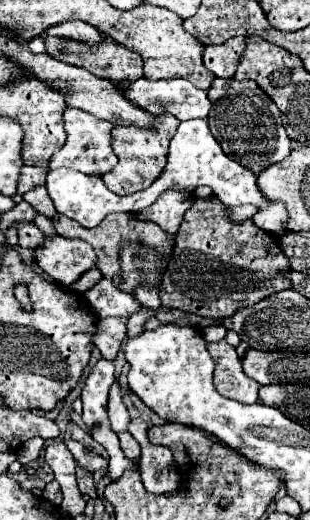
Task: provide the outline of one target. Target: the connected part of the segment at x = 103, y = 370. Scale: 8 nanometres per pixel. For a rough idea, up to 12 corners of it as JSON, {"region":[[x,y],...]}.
{"region":[[99,360],[83,386],[83,422],[109,452],[109,476],[133,468],[107,418],[115,366]]}

